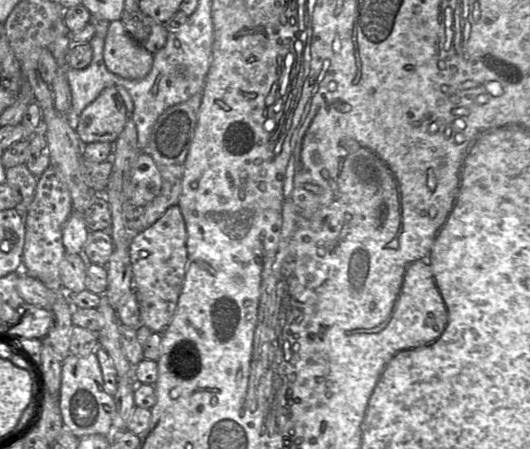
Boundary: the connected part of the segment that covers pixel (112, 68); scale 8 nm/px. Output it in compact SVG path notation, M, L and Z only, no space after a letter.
M121 20L109 24L103 57L110 72L129 80L143 79L153 65L153 54L130 37Z

